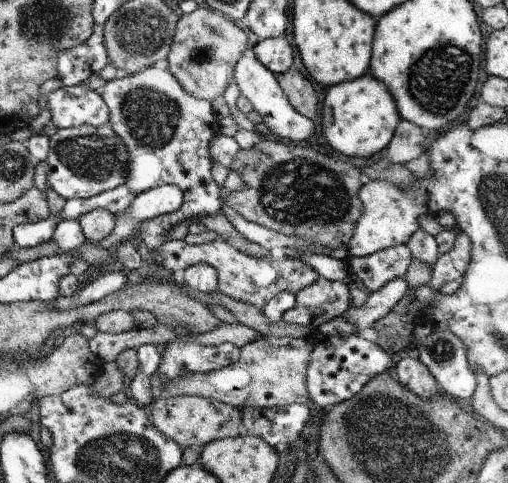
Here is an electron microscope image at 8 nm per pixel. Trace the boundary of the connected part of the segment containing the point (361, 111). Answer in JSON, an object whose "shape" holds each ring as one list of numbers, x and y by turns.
{"shape":[[372,75,329,87,322,106,322,132,328,144,346,156,371,156,392,140,401,116,386,84]]}

